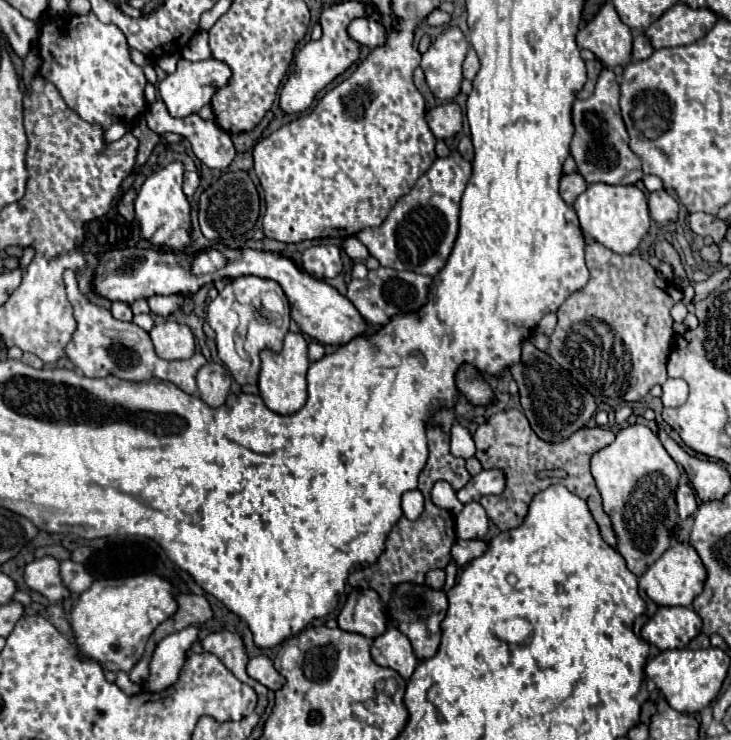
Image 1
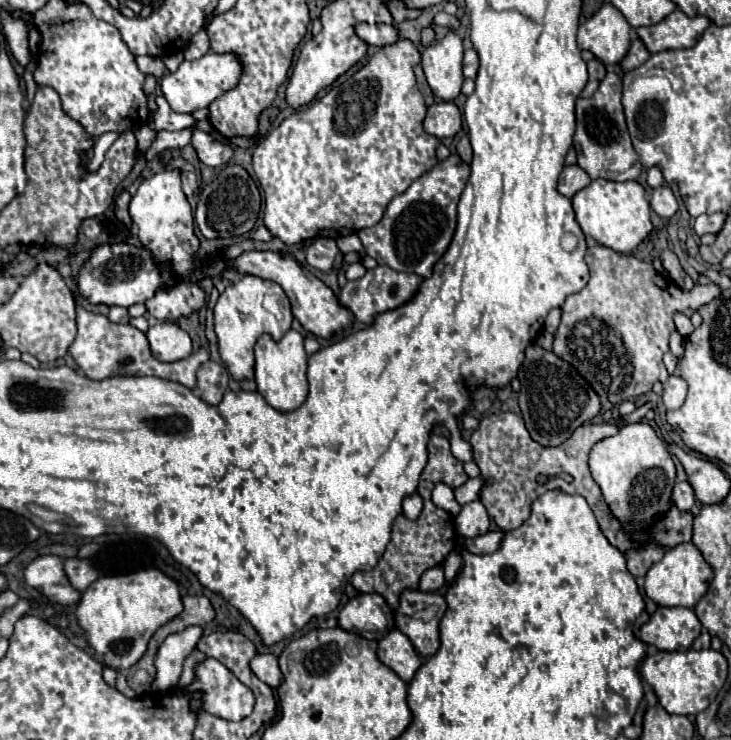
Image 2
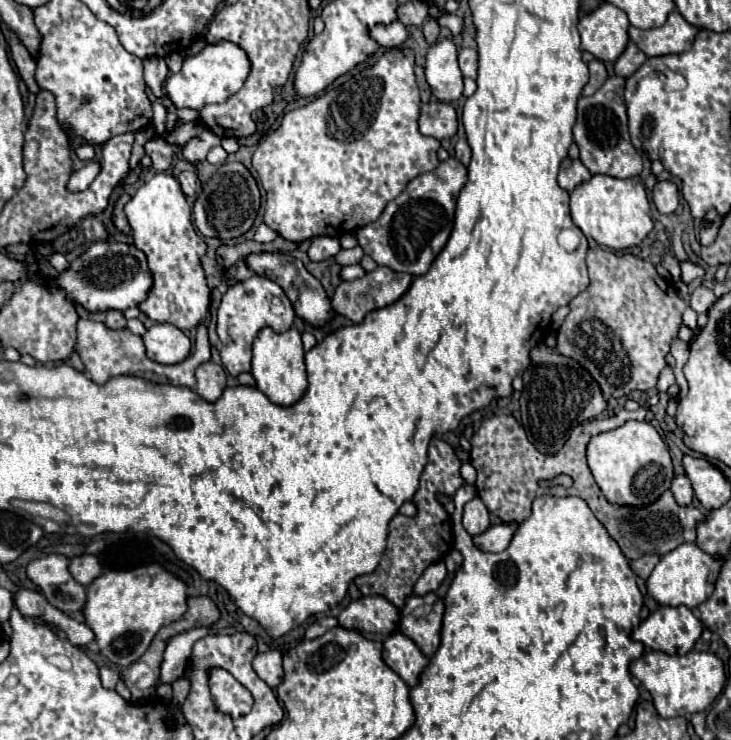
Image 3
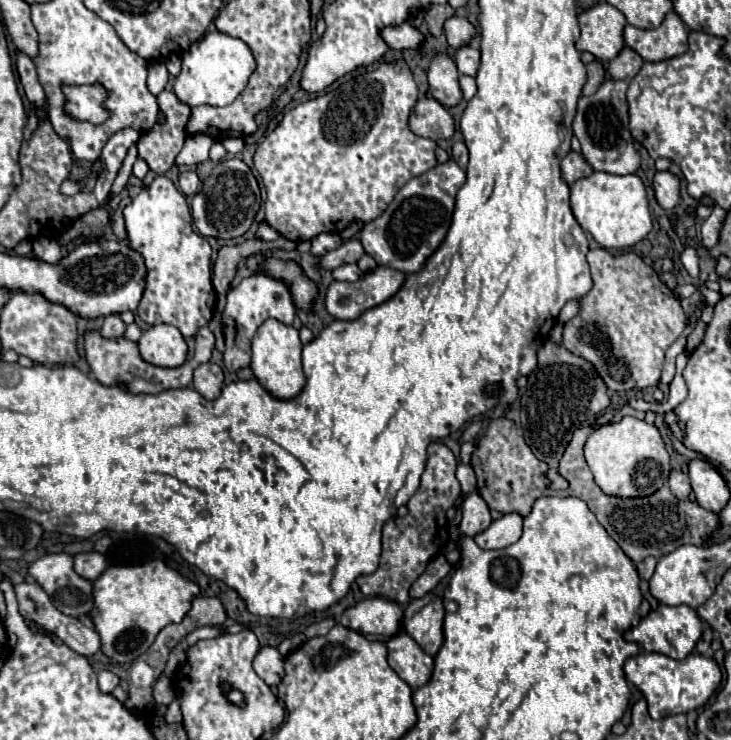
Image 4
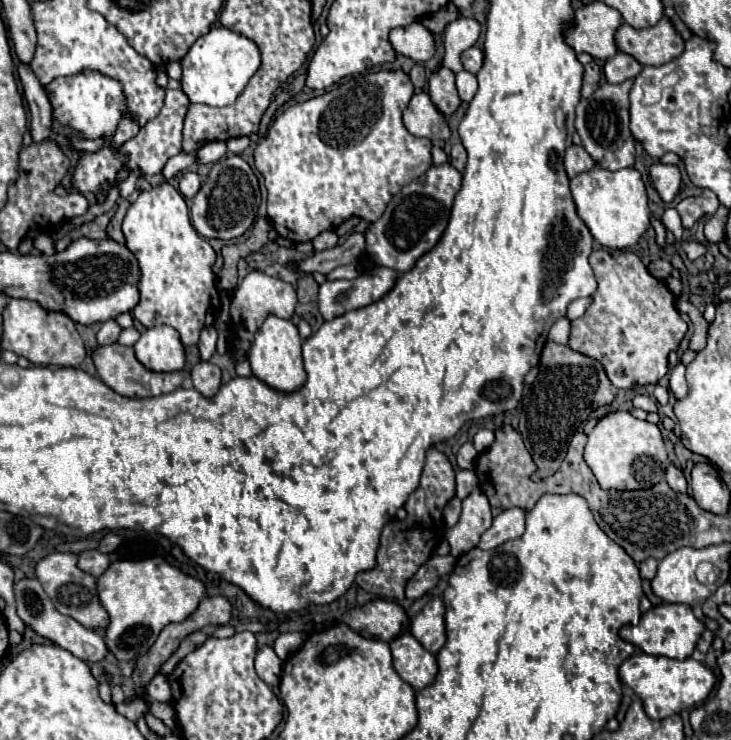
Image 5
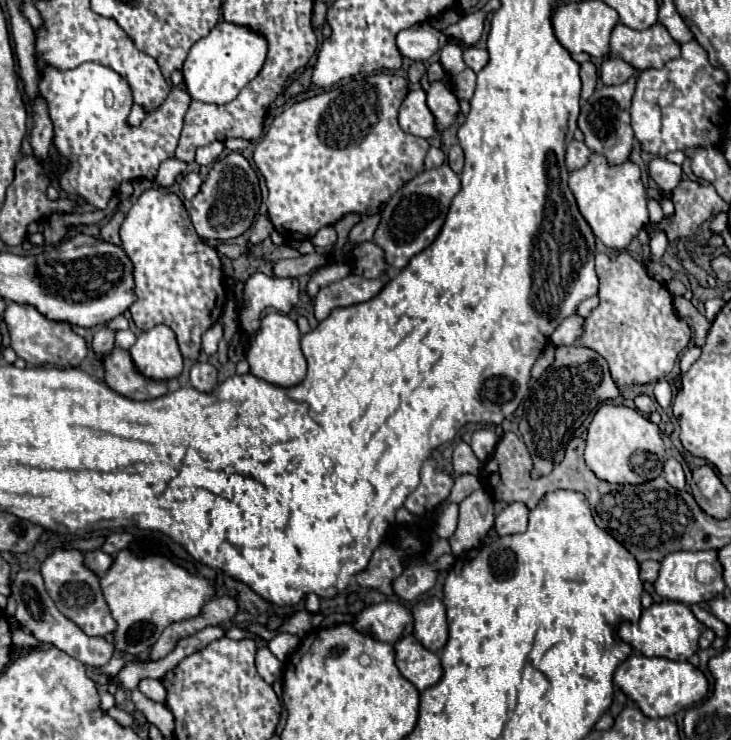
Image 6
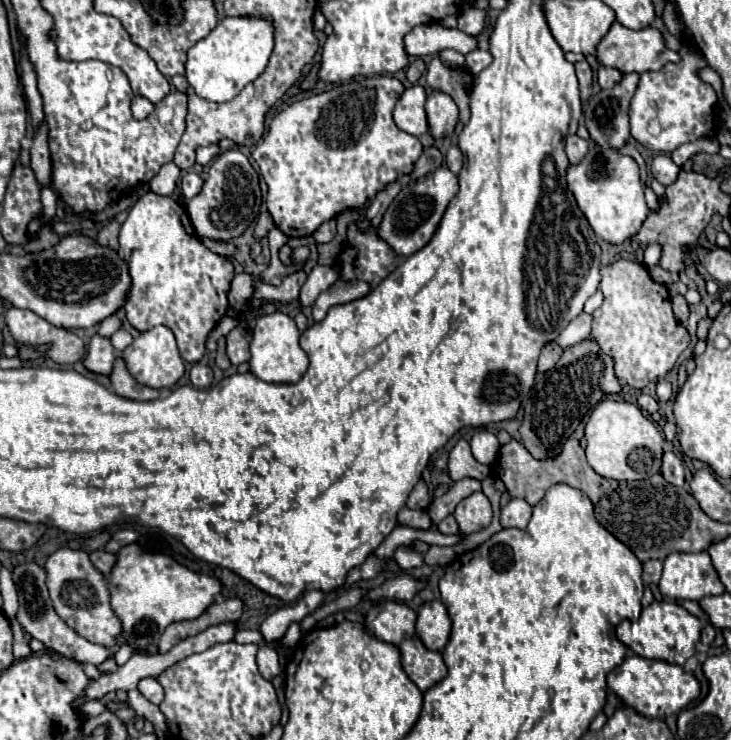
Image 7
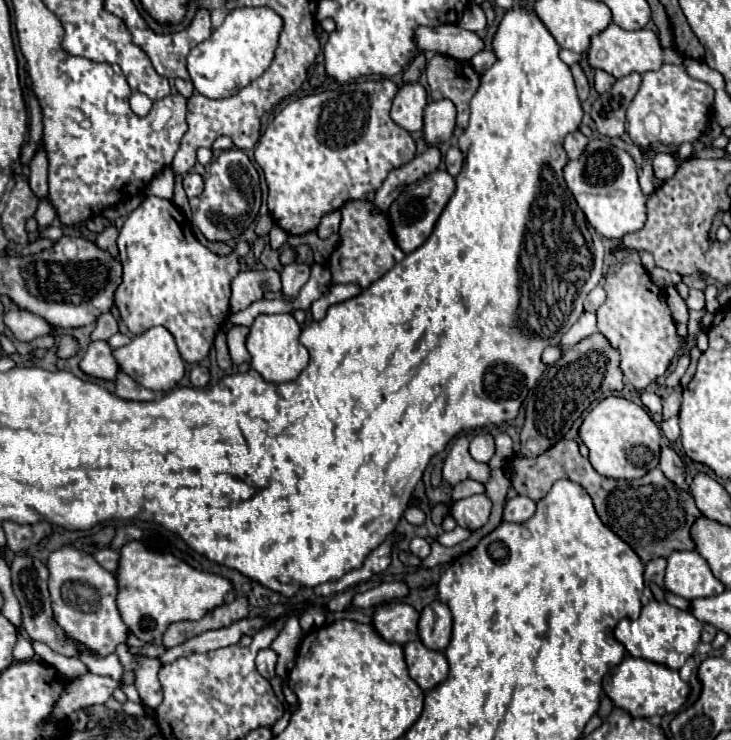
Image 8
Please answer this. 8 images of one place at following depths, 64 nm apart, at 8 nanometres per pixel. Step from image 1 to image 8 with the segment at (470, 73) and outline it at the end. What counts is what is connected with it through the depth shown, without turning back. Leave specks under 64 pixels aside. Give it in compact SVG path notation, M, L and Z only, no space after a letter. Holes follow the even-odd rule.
M482 50L482 52L478 52L476 56L472 56L470 58L470 64L476 68L476 72L484 72L484 70L488 70L492 64L496 62L496 56L494 56L494 52L492 50Z

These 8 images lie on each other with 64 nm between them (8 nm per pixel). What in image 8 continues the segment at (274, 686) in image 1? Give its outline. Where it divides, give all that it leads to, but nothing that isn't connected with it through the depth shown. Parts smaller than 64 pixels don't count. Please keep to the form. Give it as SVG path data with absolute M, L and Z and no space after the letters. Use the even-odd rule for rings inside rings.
M266 648L266 650L260 650L258 656L256 656L256 666L258 666L258 672L270 680L276 676L276 652L272 648Z

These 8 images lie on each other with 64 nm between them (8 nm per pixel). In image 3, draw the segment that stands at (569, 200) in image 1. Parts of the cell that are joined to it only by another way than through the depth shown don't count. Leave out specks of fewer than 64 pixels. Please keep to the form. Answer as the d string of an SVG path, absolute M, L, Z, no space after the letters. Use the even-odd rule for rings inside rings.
M566 158L560 166L560 174L558 174L558 184L560 188L564 188L566 192L572 192L576 186L580 186L582 182L588 182L592 178L592 174L588 172L588 168L580 162L580 160L570 160Z

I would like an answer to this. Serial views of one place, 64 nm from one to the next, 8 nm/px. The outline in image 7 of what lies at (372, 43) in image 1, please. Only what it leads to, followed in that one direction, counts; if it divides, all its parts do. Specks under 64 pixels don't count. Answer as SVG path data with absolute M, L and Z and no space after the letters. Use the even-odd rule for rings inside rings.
M422 24L404 36L404 50L416 58L438 54L444 48L454 48L468 54L476 48L476 38L458 28L444 28L440 24Z

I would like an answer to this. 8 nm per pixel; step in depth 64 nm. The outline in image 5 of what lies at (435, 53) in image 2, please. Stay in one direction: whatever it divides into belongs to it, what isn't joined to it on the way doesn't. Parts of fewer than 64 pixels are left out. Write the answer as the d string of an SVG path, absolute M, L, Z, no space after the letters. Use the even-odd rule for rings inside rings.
M438 66L438 70L430 76L428 94L444 116L450 116L452 112L456 112L456 108L462 102L454 84L454 72L446 66Z

